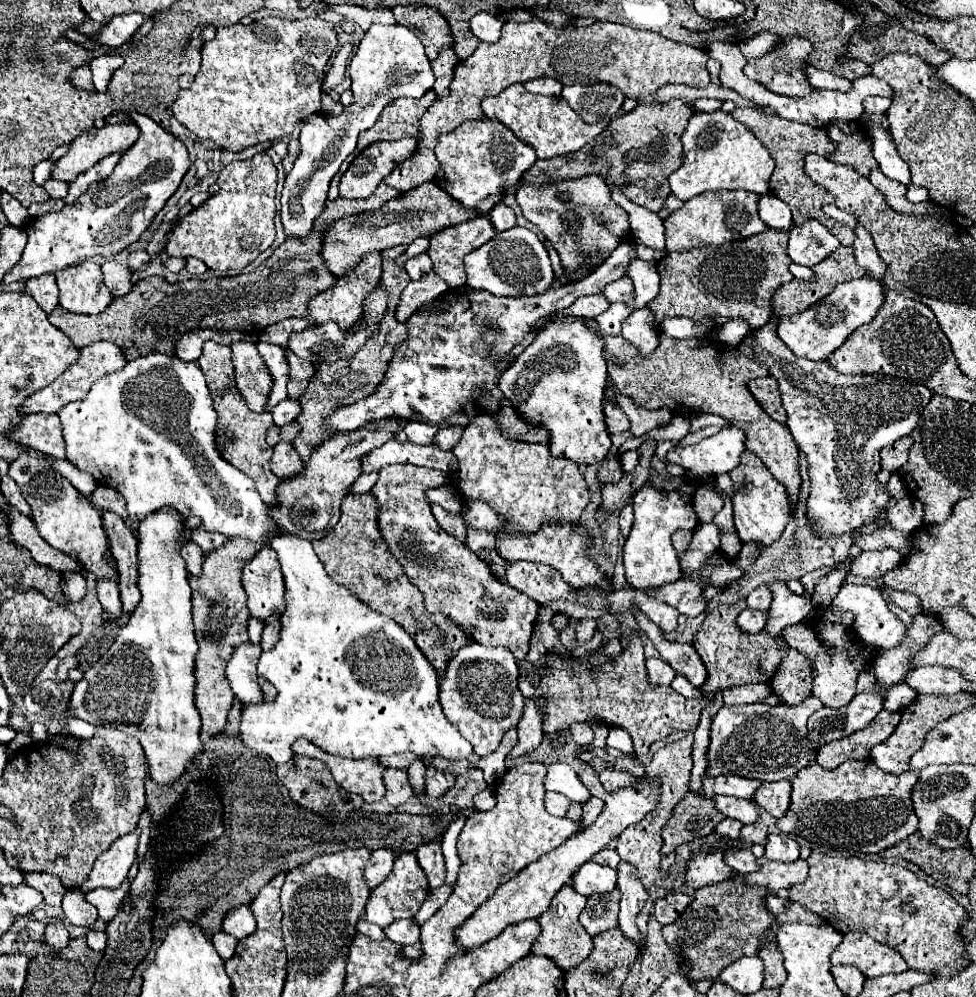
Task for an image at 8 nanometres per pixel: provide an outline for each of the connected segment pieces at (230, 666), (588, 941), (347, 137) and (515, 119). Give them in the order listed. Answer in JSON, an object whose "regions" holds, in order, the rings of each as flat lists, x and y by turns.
{"regions":[[[251,641,243,643,233,651,225,669,225,677,229,679,235,697,245,705,261,703,263,699,255,675,255,661,259,661,259,655,261,655,259,645,253,645]],[[563,885,559,893,553,897,549,909,539,917,541,923,541,935,531,947,533,955,549,957,557,967,561,967,563,973,569,973,569,969,575,969,589,953,593,951,593,939,589,933,585,933,585,927,579,923,579,915,585,909,587,897,579,895,571,885]],[[371,25,363,35,353,59,349,61,353,103,341,115,309,115,303,119,299,143,301,155,285,179,281,193,281,223,289,237,307,237,313,221,321,215,327,189,341,163,355,149,361,131,375,125,379,113,397,97,423,97,433,87,433,71,419,37,401,25]],[[511,85,509,89,501,91,495,97,487,97,481,101,481,109,485,117,497,119,503,125,507,125,517,139,523,143,529,143,539,159,551,159,557,155,573,153,581,149,585,143,589,143,593,137,597,137,603,129,607,129,607,123,597,121,593,125,581,121,573,109,569,109,569,103,563,97,545,97,545,95,533,95,523,85]]]}

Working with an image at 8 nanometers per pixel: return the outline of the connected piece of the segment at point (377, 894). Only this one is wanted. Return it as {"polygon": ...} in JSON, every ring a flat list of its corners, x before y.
{"polygon":[[403,853,401,857,397,857,389,877,377,889,371,891,369,901,365,905,365,919,383,929,397,919,411,919,411,917,415,917,419,907,427,899,427,893,429,893,429,885,427,885,423,869,417,863,415,853]]}

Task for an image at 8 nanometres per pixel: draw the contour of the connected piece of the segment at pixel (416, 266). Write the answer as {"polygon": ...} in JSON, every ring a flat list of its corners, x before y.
{"polygon":[[421,253,417,257,411,257,407,263,405,263,405,269,407,273,411,275,411,279,419,279,423,277,425,273,431,271,431,259,427,253]]}

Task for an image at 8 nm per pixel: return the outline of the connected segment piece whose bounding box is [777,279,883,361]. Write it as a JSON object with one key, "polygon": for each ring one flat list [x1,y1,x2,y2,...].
{"polygon":[[855,279,839,283,831,295,811,305,807,311,783,317,779,323,779,337,781,341,797,355,807,357,813,361,827,359,839,345,845,341,861,325,867,325,877,315,879,307,883,305,883,287,877,279]]}

